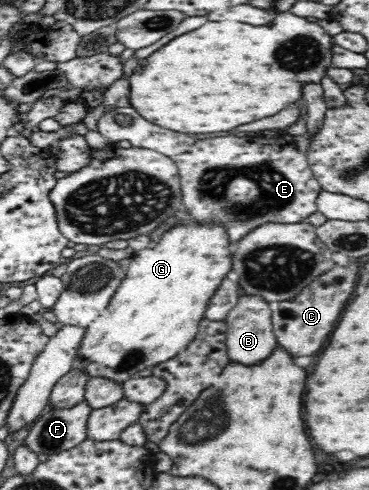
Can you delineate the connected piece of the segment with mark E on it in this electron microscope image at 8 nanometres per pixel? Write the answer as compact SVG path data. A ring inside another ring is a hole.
M213 137L201 139L190 145L191 151L174 156L177 164L182 189L184 209L193 215L197 224L221 224L227 231L230 243L243 239L269 222L296 224L318 211L316 199L322 187L310 168L306 154L303 154L293 143L259 143L247 141L243 137Z

